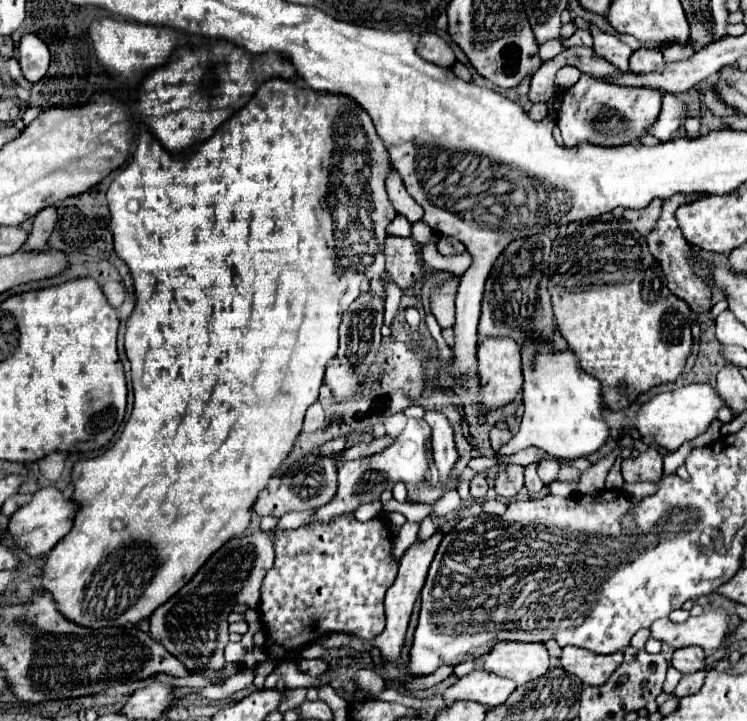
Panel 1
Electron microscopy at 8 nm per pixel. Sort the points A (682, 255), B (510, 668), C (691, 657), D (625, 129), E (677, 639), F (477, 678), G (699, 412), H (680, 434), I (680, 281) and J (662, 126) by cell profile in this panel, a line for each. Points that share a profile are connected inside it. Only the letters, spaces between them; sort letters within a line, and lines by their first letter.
A I
B
C
D
E
F
G H
J

